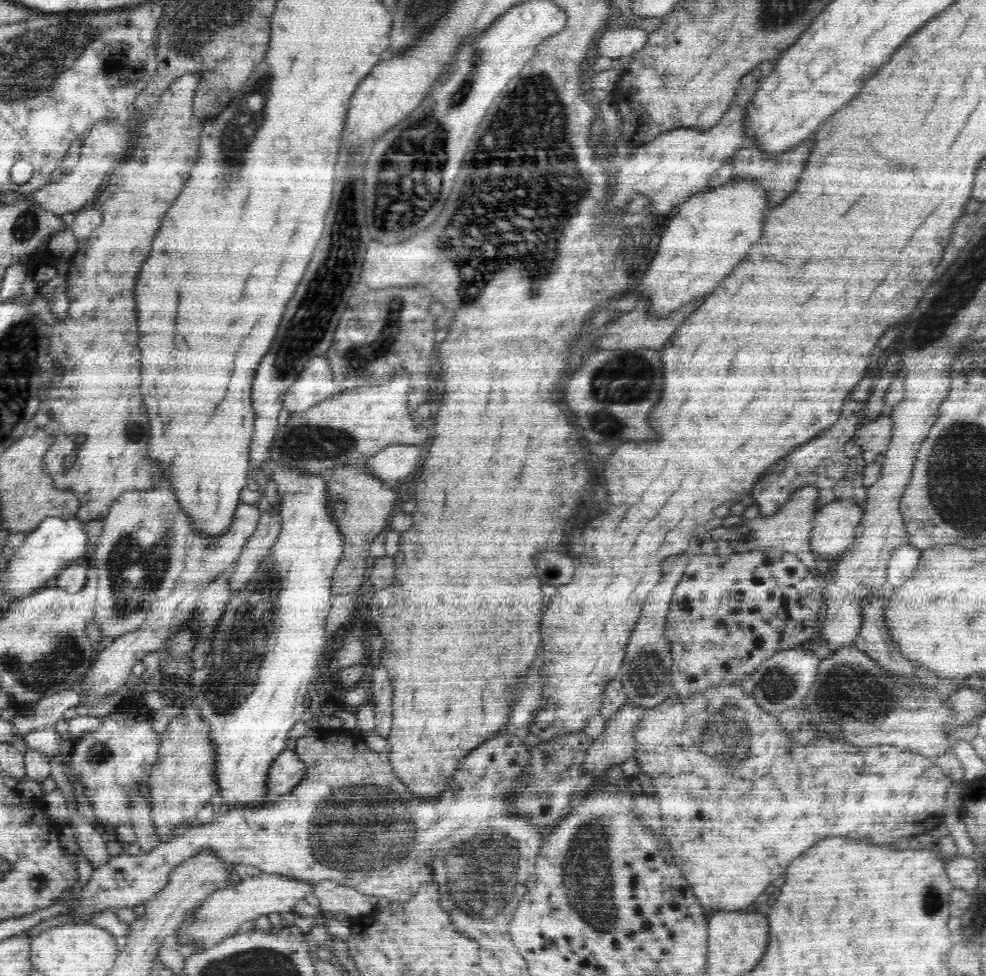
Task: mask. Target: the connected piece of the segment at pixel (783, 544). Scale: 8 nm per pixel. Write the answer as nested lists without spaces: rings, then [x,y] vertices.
[[[811,484],[804,486],[804,488],[796,490],[778,512],[774,512],[770,516],[743,520],[741,523],[727,528],[722,537],[736,552],[750,552],[750,550],[762,550],[762,548],[772,548],[772,546],[792,554],[808,552],[811,550],[810,538],[815,522],[815,504],[818,500],[818,491]]]

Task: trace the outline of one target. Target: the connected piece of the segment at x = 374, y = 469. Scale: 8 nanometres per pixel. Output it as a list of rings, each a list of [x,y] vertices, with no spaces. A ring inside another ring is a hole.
[[[388,444],[384,450],[362,462],[370,475],[388,482],[419,472],[424,455],[419,445]]]

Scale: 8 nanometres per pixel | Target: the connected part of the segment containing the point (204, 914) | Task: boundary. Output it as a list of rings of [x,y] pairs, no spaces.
[[[268,873],[248,876],[235,885],[207,896],[192,916],[185,917],[173,938],[182,949],[190,949],[192,946],[210,949],[225,938],[236,934],[238,926],[243,922],[254,921],[258,917],[272,913],[293,912],[296,902],[305,899],[306,894],[310,892],[314,892],[314,884],[298,879]]]

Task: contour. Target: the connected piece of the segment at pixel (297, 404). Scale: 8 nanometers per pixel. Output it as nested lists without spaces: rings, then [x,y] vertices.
[[[316,356],[304,366],[304,372],[288,388],[283,407],[289,414],[300,414],[318,402],[334,396],[338,386],[334,383],[331,364],[326,356]]]

